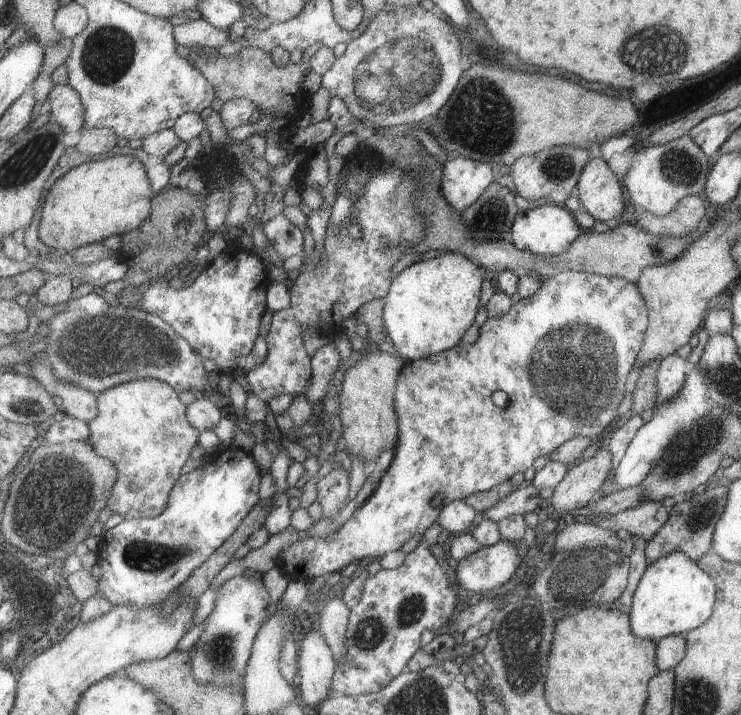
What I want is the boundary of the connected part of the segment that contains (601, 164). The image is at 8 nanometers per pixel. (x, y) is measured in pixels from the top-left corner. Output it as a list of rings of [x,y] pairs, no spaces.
[[[593,158],[577,186],[581,210],[587,210],[587,214],[601,222],[609,222],[611,218],[619,220],[625,210],[623,186],[605,162],[607,160]]]

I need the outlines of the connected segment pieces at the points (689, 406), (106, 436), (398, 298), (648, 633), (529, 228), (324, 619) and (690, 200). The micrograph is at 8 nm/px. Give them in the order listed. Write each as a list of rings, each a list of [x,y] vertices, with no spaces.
[[[695,364],[695,368],[691,370],[691,374],[685,380],[683,390],[679,392],[679,396],[675,396],[675,400],[669,400],[667,404],[659,404],[655,408],[655,414],[651,418],[651,422],[643,424],[639,428],[639,432],[635,434],[633,442],[627,448],[625,458],[619,462],[619,466],[613,470],[613,478],[611,484],[615,486],[615,490],[623,492],[629,488],[637,488],[647,476],[649,472],[655,468],[655,462],[665,454],[665,450],[669,448],[669,444],[675,440],[675,436],[679,434],[679,430],[687,430],[695,420],[699,420],[701,416],[705,416],[711,410],[707,392],[705,392],[705,382],[703,382],[703,372],[701,368]]]
[[[137,380],[123,386],[117,386],[113,390],[107,390],[99,396],[99,416],[89,424],[91,428],[91,440],[89,444],[95,448],[95,452],[113,462],[119,478],[111,490],[111,496],[107,500],[107,508],[111,510],[111,516],[119,514],[125,520],[143,520],[143,518],[157,518],[163,516],[163,512],[171,504],[173,488],[183,480],[183,466],[187,460],[193,458],[193,452],[197,446],[201,446],[201,430],[197,430],[189,420],[189,406],[185,406],[179,398],[179,390],[173,386],[159,382],[159,380]]]
[[[453,252],[427,256],[397,274],[385,302],[385,330],[405,362],[427,360],[457,348],[467,330],[475,326],[475,316],[483,306],[483,274],[485,268]]]
[[[671,552],[655,560],[643,574],[633,594],[631,628],[639,638],[649,638],[657,644],[657,664],[661,672],[675,670],[675,664],[685,656],[685,636],[695,626],[703,624],[717,600],[713,580],[697,568],[683,552]]]
[[[549,202],[539,208],[521,212],[513,224],[513,244],[519,250],[533,252],[537,256],[561,256],[561,252],[565,252],[573,242],[577,242],[581,234],[583,234],[583,230],[575,222],[573,212],[563,206],[549,204]]]
[[[339,596],[329,598],[321,606],[323,606],[319,614],[321,634],[327,638],[327,644],[331,646],[335,660],[341,662],[345,658],[345,642],[347,642],[347,630],[349,630],[347,626],[351,620],[351,610]]]
[[[687,196],[679,200],[677,208],[669,216],[657,216],[645,208],[635,206],[637,224],[655,236],[685,238],[699,228],[705,214],[707,202],[703,196]]]

